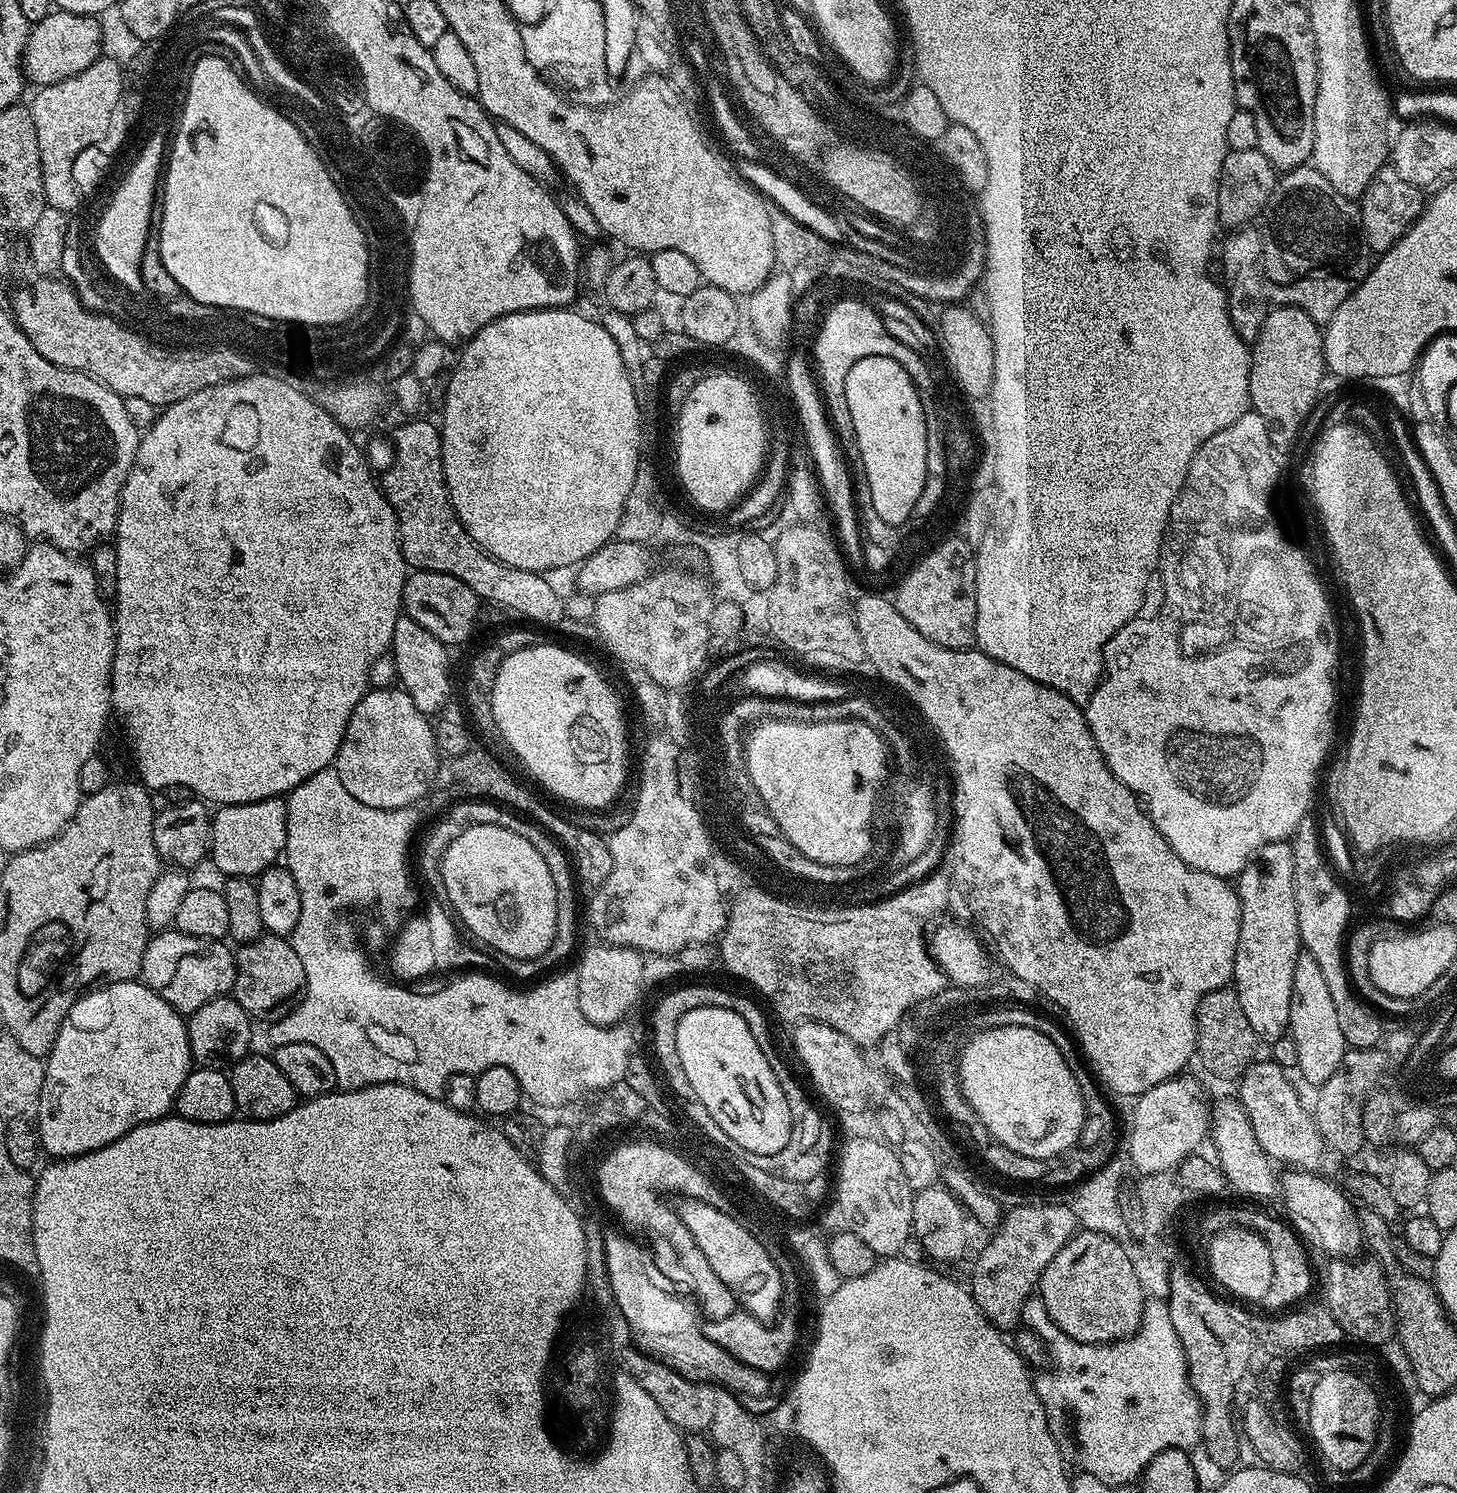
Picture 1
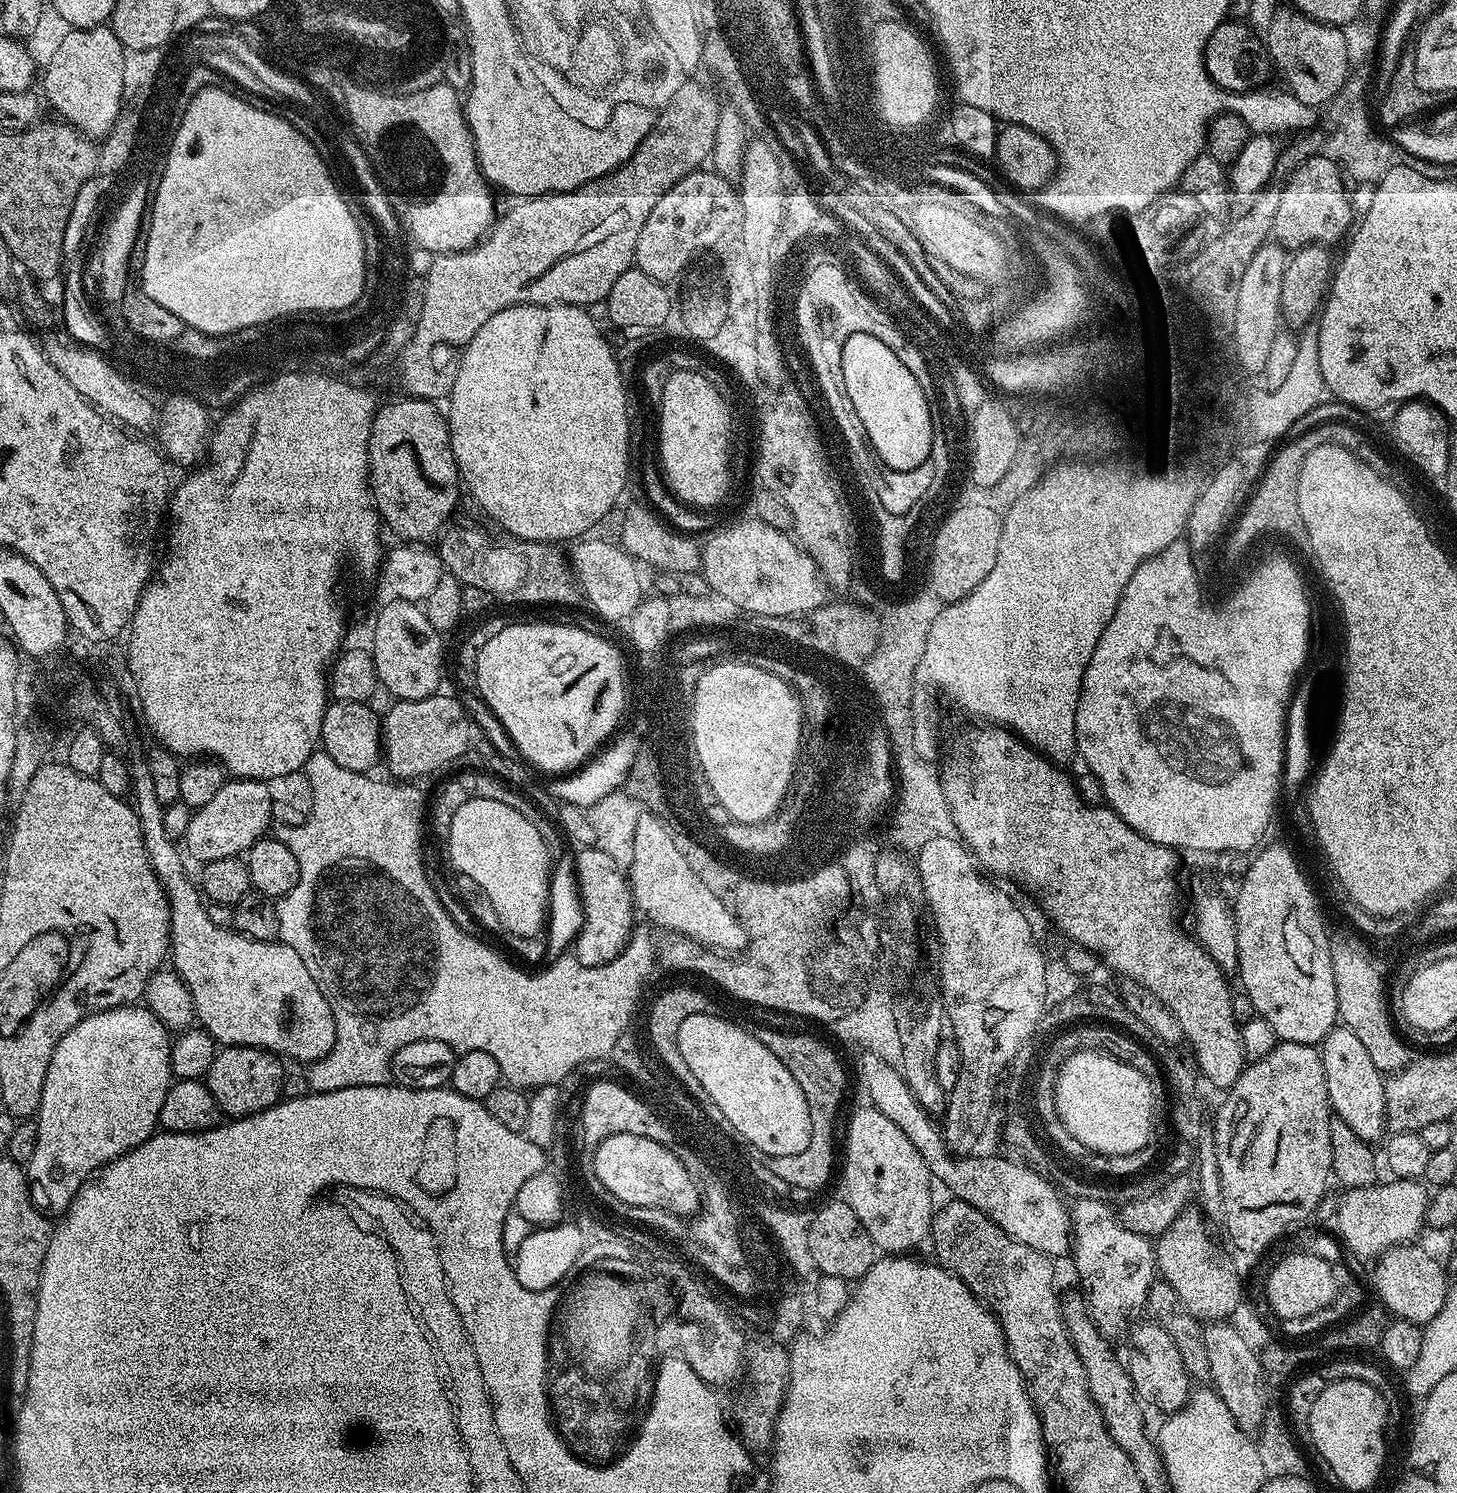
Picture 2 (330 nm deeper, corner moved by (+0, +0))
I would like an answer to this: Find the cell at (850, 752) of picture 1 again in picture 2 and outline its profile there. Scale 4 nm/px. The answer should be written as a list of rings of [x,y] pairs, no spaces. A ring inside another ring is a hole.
[[[728,663],[718,668],[705,667],[697,682],[696,692],[693,694],[693,702],[690,713],[690,735],[691,744],[695,749],[697,762],[700,764],[700,771],[703,779],[708,779],[708,784],[712,787],[715,803],[724,810],[725,813],[735,813],[742,820],[758,820],[760,817],[768,815],[772,808],[776,807],[776,800],[783,795],[784,784],[788,782],[789,772],[792,772],[793,757],[796,752],[797,740],[799,739],[799,717],[804,713],[803,706],[800,705],[800,697],[792,690],[792,685],[783,675],[775,676],[765,669],[757,666]]]

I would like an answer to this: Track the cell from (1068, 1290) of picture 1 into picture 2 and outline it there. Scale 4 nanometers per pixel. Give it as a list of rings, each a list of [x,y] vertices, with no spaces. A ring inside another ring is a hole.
[[[1151,1322],[1139,1324],[1131,1329],[1132,1357],[1126,1360],[1126,1367],[1132,1375],[1136,1393],[1149,1409],[1157,1408],[1158,1411],[1164,1412],[1163,1414],[1177,1412],[1187,1404],[1190,1395],[1190,1377],[1182,1362],[1182,1354],[1178,1354],[1174,1338],[1170,1338],[1170,1334],[1162,1330],[1162,1326]]]

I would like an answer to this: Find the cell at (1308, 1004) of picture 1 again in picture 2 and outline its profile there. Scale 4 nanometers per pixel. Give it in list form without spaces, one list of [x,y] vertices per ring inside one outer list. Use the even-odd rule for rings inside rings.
[[[1343,1026],[1332,1028],[1330,1034],[1326,1034],[1324,1041],[1318,1045],[1318,1051],[1326,1074],[1328,1103],[1334,1115],[1342,1118],[1342,1121],[1354,1130],[1354,1134],[1367,1142],[1375,1142],[1380,1135],[1383,1137],[1386,1132],[1385,1077],[1378,1070],[1378,1066],[1374,1066],[1370,1053],[1362,1047],[1362,1042],[1354,1035],[1354,1030]]]

